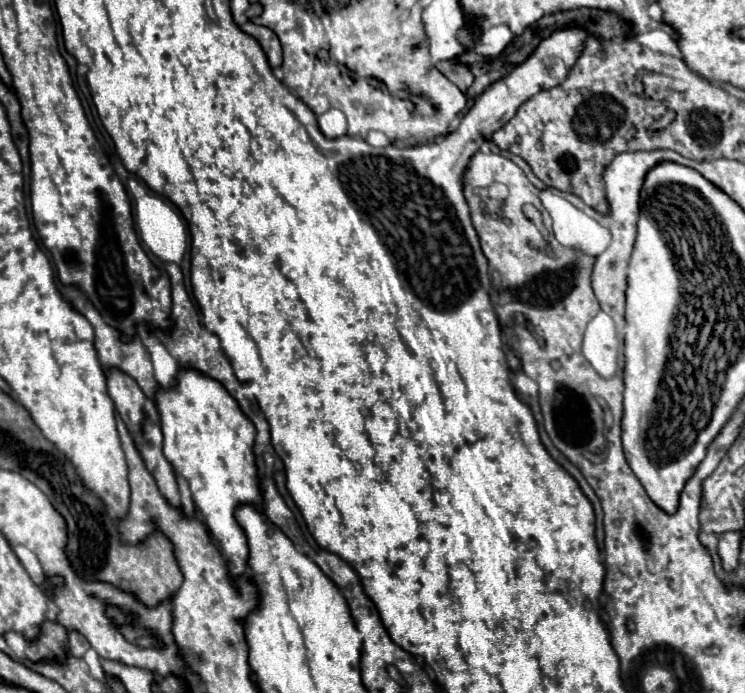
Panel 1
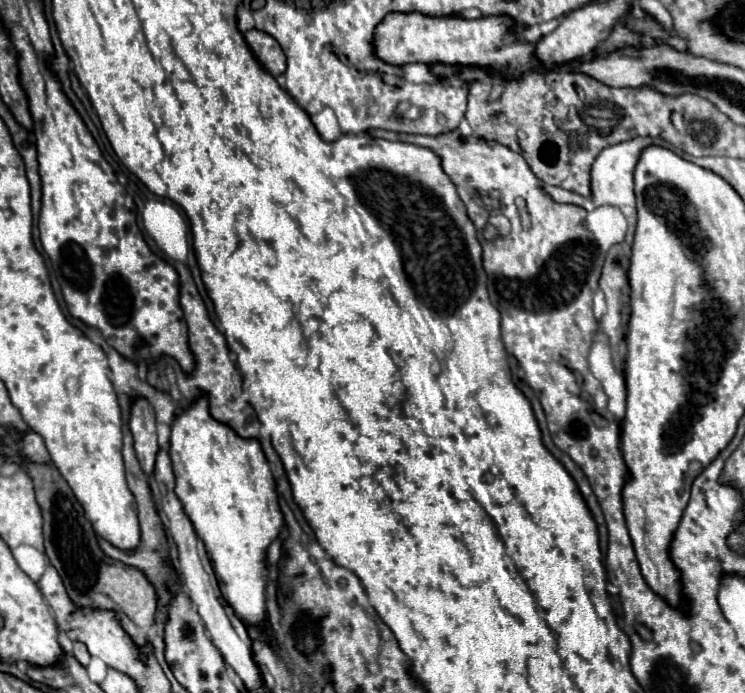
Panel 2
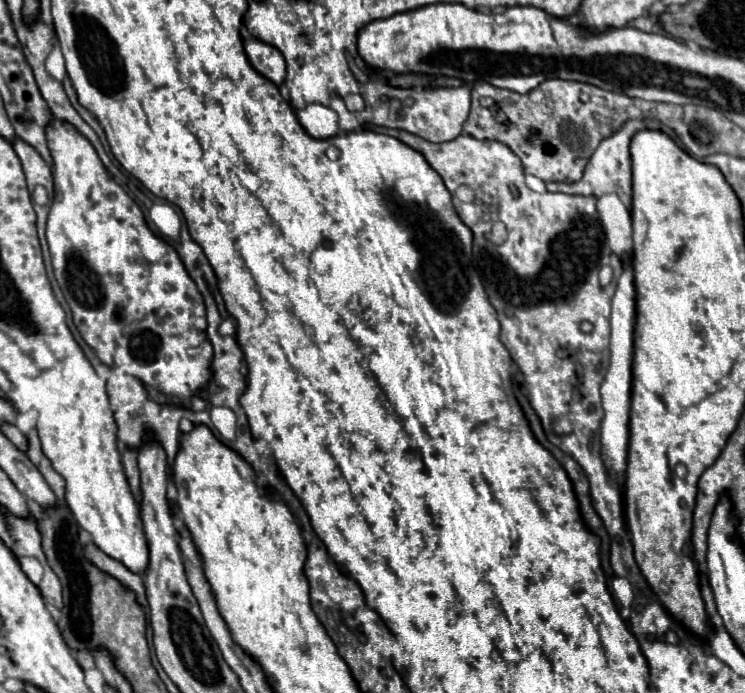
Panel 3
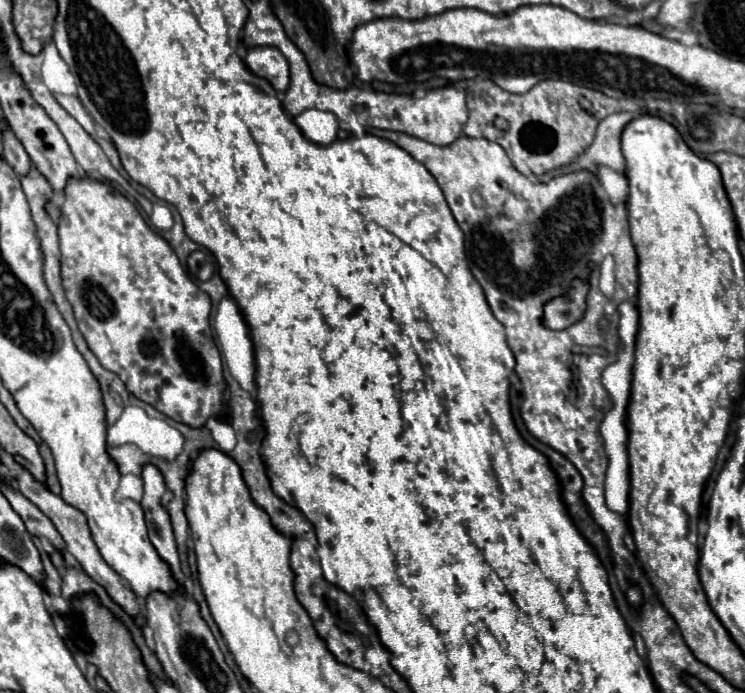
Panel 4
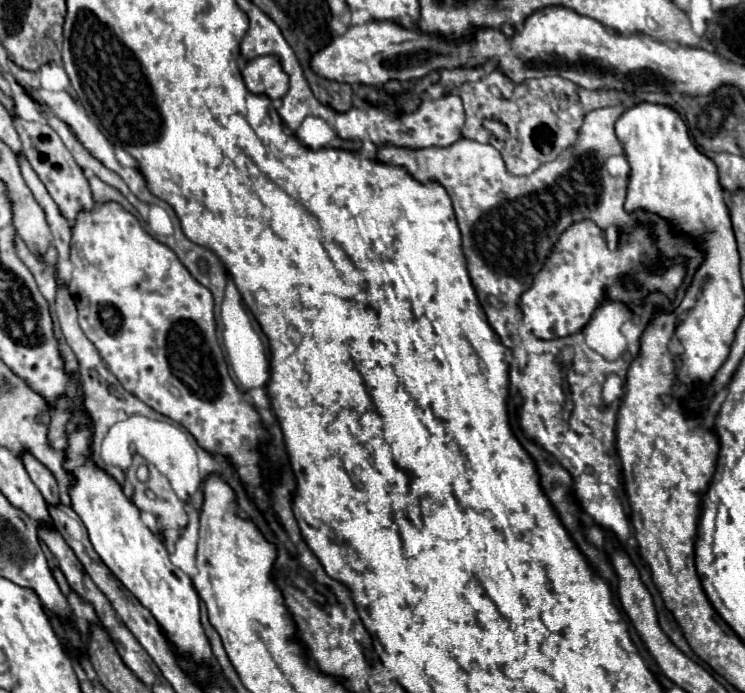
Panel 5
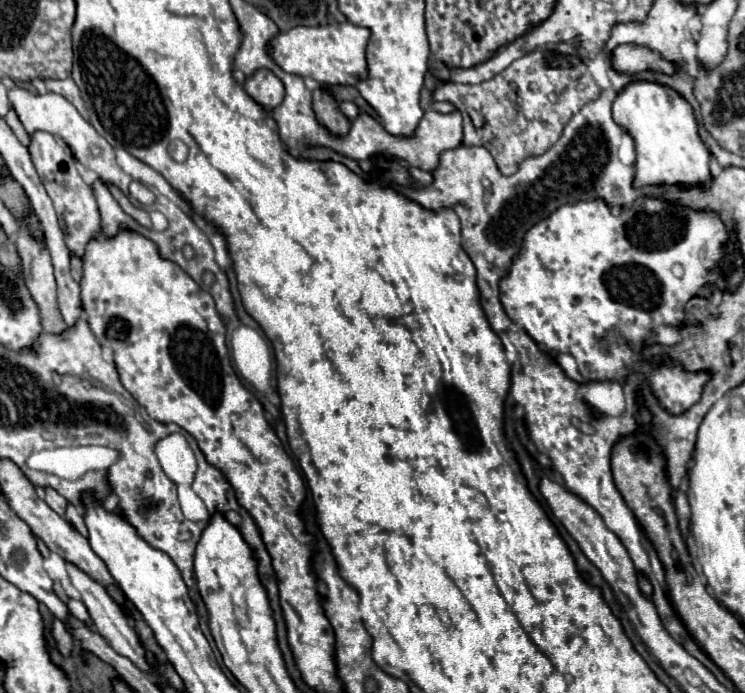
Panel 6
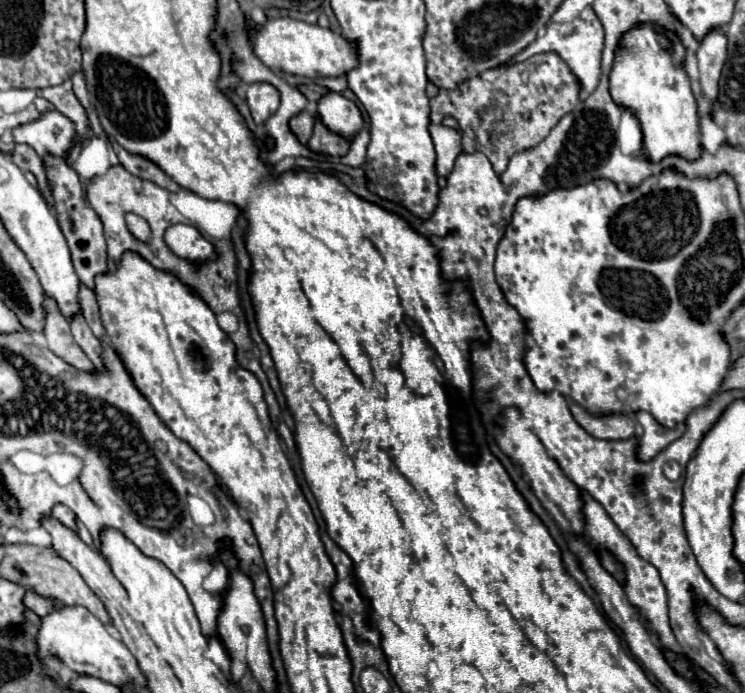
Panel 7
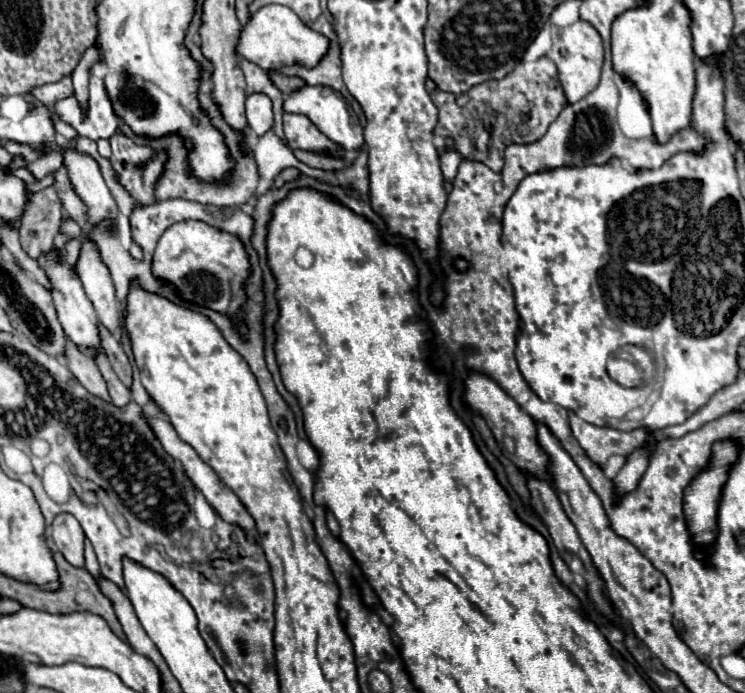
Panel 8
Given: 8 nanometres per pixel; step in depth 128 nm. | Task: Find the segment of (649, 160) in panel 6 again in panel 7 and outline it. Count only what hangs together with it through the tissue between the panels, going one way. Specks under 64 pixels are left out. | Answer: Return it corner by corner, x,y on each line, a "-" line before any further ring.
640,22
628,28
620,38
610,72
610,92
616,104
630,108
638,116
644,134
644,150
650,160
662,160
668,154
680,154
688,160
700,156
696,98
684,62
684,42
664,26

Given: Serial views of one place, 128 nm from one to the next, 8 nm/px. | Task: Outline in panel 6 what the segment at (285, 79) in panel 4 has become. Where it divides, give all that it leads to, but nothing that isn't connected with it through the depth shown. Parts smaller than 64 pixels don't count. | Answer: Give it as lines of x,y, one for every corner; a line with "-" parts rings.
260,70
254,76
246,78
244,82
246,94
266,110
276,108
284,100
284,86
282,82
268,70

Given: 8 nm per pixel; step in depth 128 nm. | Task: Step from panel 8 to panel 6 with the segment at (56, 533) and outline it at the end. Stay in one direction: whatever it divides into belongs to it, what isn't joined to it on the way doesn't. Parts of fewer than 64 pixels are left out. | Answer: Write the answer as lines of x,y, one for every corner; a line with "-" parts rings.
44,490
44,502
58,514
58,516
64,516
66,512
66,506
68,506
68,500
62,498
56,490

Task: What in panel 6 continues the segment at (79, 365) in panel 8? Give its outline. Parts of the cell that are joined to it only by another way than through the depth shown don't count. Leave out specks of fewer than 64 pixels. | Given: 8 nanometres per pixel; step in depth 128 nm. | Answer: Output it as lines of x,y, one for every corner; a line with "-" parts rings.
20,226
18,232
20,232
20,238
18,238
16,248
20,252
24,280
32,294
32,300
36,302
40,310
42,328
46,334
60,336
68,330
68,326
58,308
56,280
54,280
54,268
50,262
50,254
46,248
40,248
40,244
36,244
36,240
28,236
24,226

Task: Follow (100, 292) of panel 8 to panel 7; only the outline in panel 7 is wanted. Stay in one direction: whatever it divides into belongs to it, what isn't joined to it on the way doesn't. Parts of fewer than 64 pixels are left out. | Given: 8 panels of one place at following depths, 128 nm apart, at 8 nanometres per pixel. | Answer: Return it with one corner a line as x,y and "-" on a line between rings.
44,156
44,170
48,176
48,182
52,184
54,190
54,200
56,200
56,210
58,210
58,224
66,236
68,248
72,252
72,262
74,262
74,270
80,278
80,282
94,290
96,284
96,276
106,274
108,272
108,256
106,256
106,242
104,242
104,234
102,234
102,222
96,216
96,212
92,212
92,208
88,208
88,202
84,198
84,190
80,186
78,174
74,168
70,168
66,164
64,158
58,156

